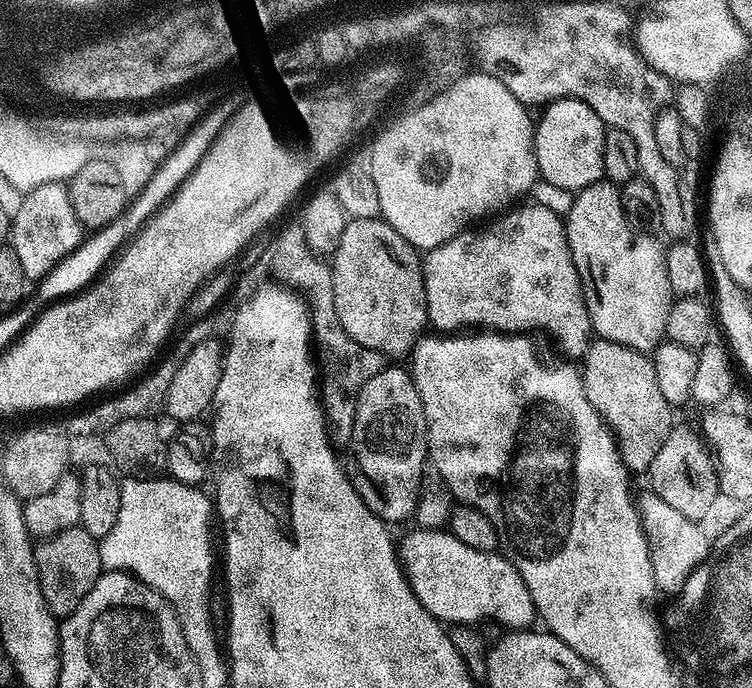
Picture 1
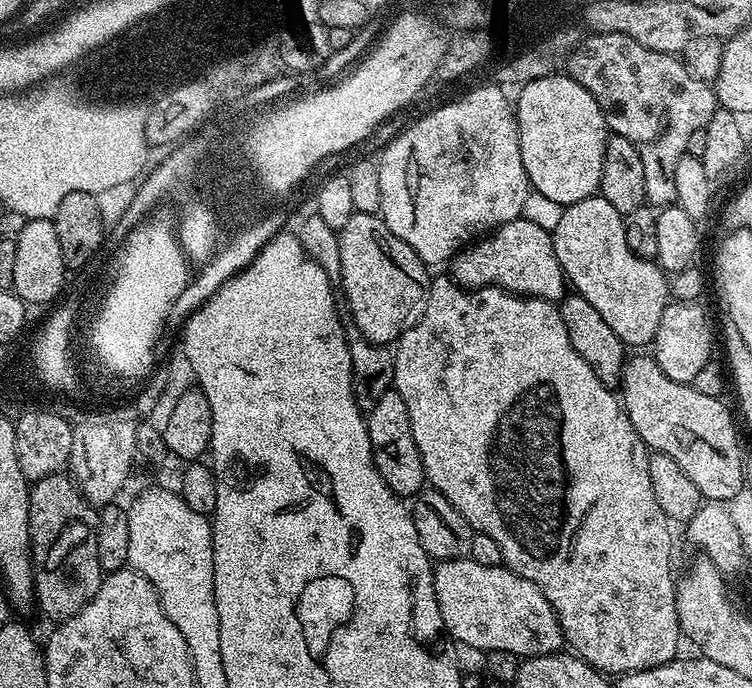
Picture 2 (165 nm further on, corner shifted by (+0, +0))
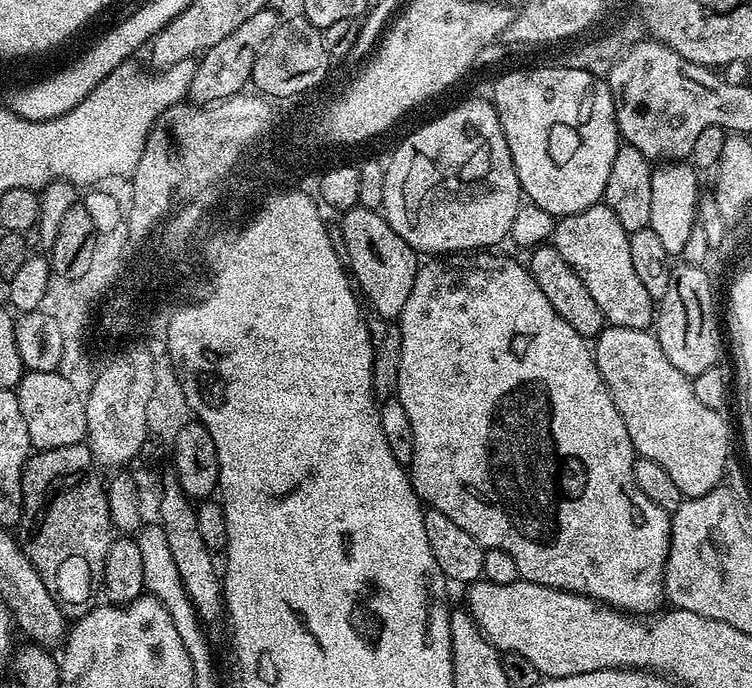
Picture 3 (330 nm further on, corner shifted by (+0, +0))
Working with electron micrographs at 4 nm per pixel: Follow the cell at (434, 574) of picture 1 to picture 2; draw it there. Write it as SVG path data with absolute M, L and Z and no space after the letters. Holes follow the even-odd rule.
M471 558L442 560L434 568L434 590L444 631L461 645L469 644L485 653L510 650L521 658L545 656L565 647L560 620L542 590L507 566L483 564Z

